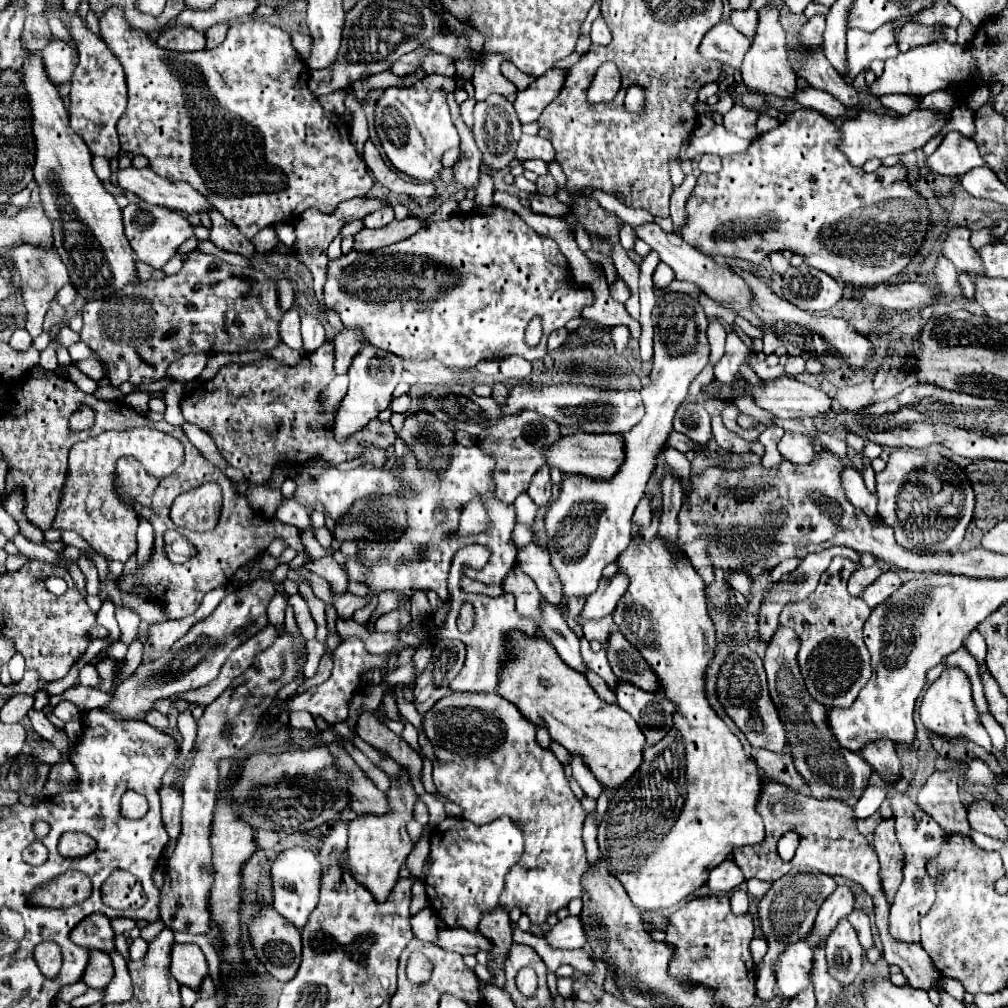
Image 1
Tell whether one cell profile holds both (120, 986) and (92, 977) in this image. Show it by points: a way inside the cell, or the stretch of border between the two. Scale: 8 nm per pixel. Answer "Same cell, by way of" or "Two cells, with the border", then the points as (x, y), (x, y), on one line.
Two cells, with the border (105, 991), (105, 989), (108, 987), (108, 984), (112, 981), (112, 978), (114, 978), (115, 972), (113, 962), (109, 954)

